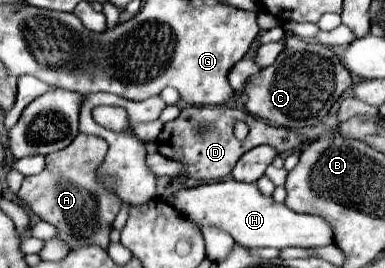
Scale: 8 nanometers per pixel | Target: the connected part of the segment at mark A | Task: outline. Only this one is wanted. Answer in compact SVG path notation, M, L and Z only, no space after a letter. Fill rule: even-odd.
M77 134L77 138L59 152L47 156L47 166L35 176L27 176L17 196L27 204L41 220L59 228L59 238L65 240L71 248L83 244L97 244L107 248L111 224L121 208L119 196L105 190L97 178L95 168L107 154L107 142L99 136Z

